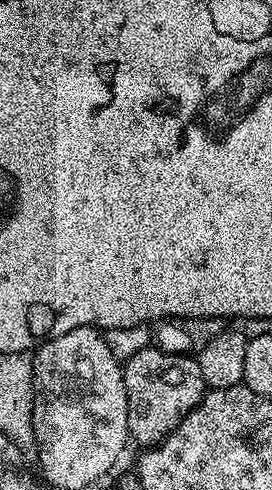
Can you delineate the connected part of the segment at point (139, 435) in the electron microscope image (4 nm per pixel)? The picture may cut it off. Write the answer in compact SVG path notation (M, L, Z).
M150 345L135 357L124 360L123 381L127 389L127 429L138 448L148 449L163 442L199 405L207 390L198 360L191 355L163 353Z

